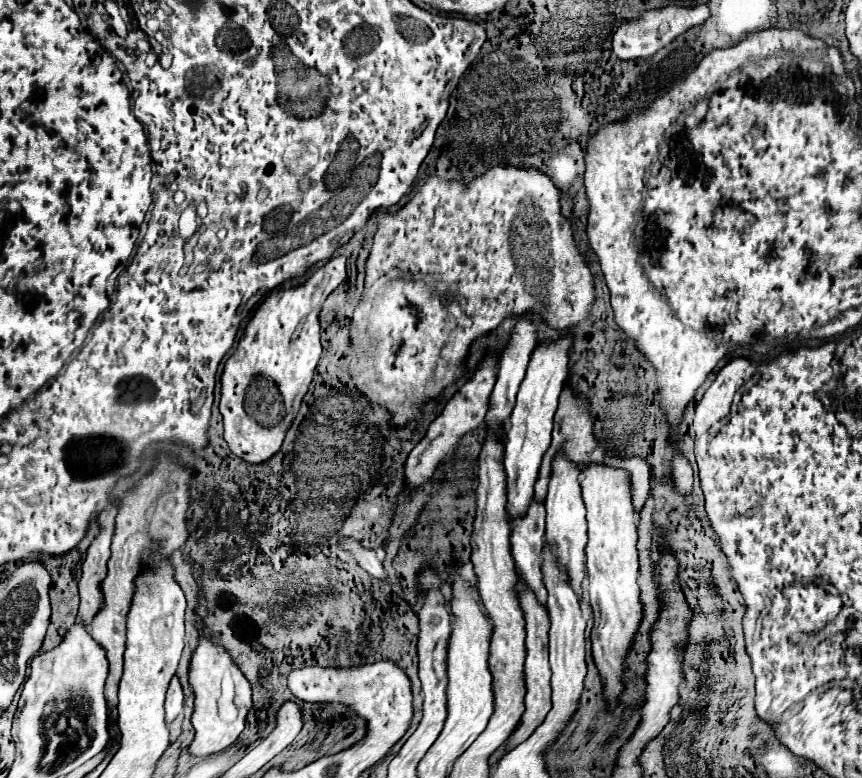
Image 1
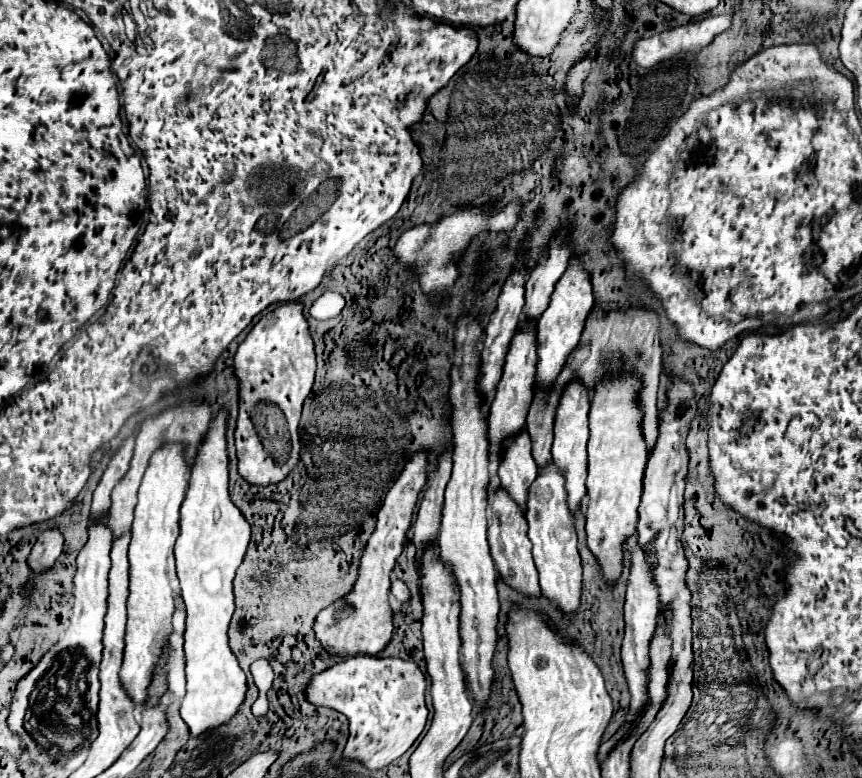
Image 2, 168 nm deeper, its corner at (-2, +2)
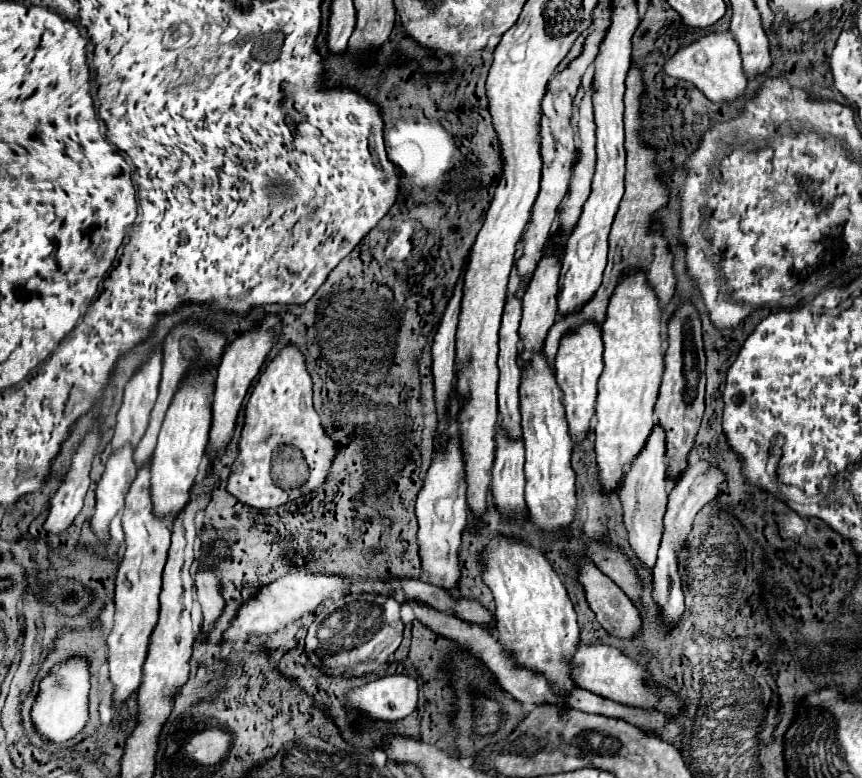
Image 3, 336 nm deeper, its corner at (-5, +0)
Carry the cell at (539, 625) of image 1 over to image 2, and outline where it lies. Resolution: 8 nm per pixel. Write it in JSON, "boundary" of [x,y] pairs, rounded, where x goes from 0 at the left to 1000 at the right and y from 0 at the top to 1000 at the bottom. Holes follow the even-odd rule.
{"boundary":[[[580,625],[566,648],[566,697],[568,697],[568,710],[573,722],[578,725],[578,735],[585,743],[587,751],[594,756],[603,758],[610,766],[624,769],[626,766],[626,753],[624,753],[624,735],[617,720],[615,710],[615,694],[610,689],[610,668],[608,668],[608,656],[599,650],[599,643]]]}

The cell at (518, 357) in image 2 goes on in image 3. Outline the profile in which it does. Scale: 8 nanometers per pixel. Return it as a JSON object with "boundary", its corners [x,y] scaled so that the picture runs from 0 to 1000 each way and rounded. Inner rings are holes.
{"boundary":[[[632,326],[614,362],[611,375],[607,378],[607,409],[602,419],[602,432],[604,432],[604,452],[628,452],[635,427],[646,411],[646,357],[651,347],[651,337],[646,334],[646,326]]]}

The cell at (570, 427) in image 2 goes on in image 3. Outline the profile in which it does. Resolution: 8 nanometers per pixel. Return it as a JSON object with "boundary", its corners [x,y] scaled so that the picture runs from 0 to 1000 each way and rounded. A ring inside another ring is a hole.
{"boundary":[[[679,416],[674,424],[665,427],[655,440],[651,440],[651,450],[644,465],[644,486],[651,501],[651,519],[655,524],[655,537],[660,545],[660,560],[665,571],[674,568],[683,558],[686,537],[690,532],[690,512],[693,512],[693,488],[700,478],[700,442],[697,427],[690,416]]]}

